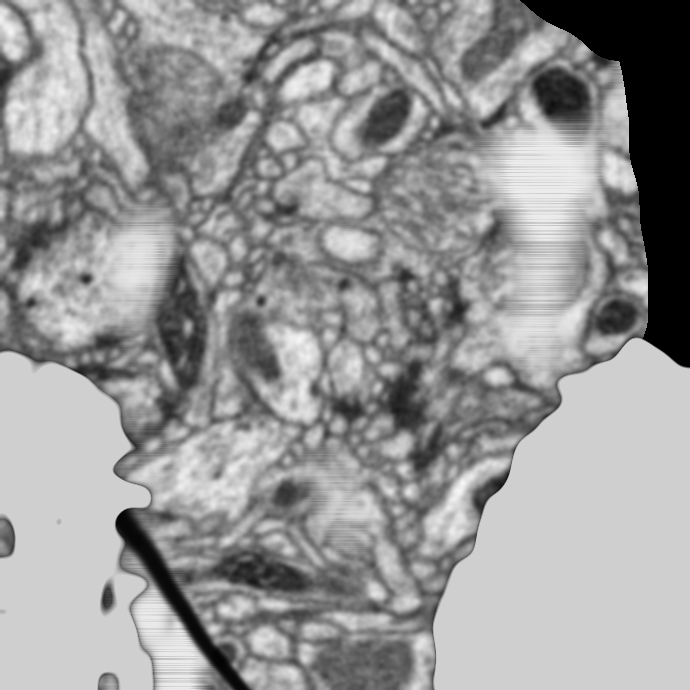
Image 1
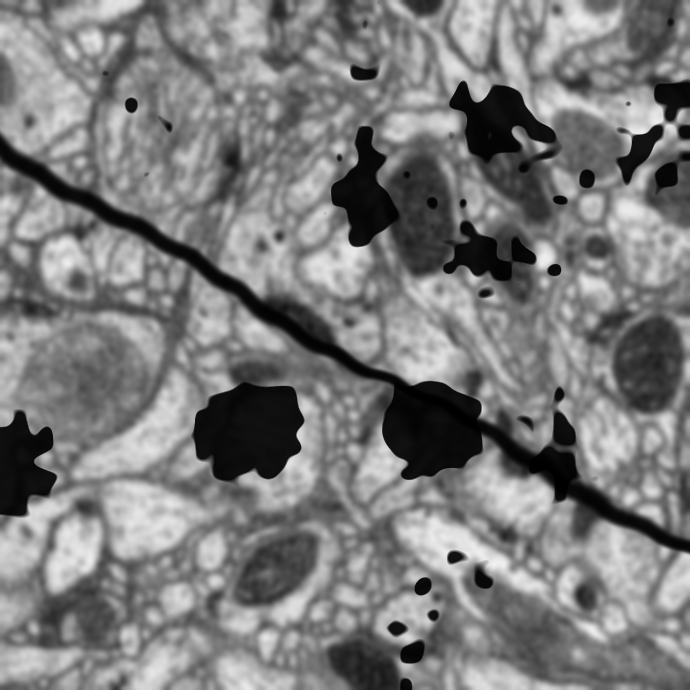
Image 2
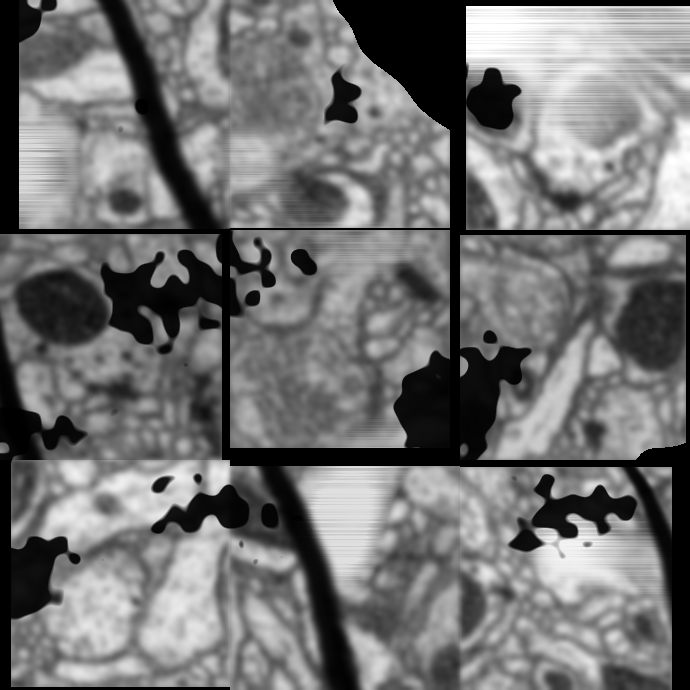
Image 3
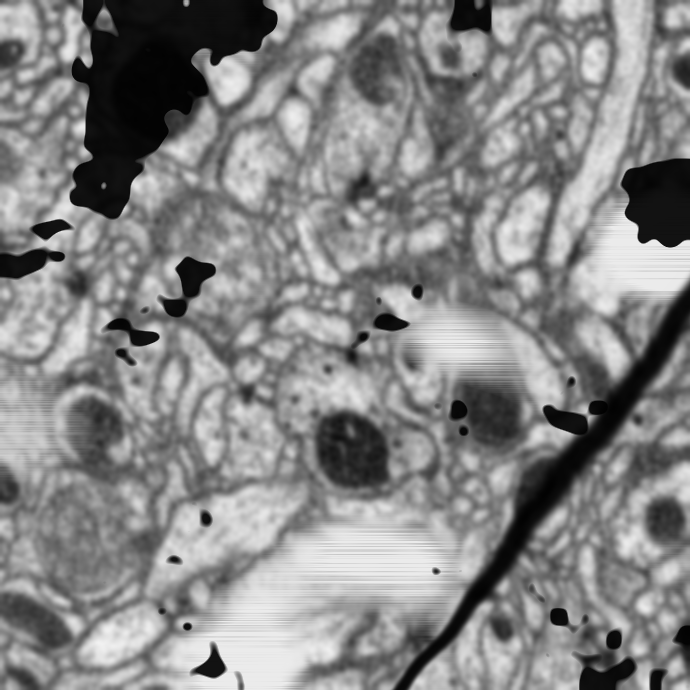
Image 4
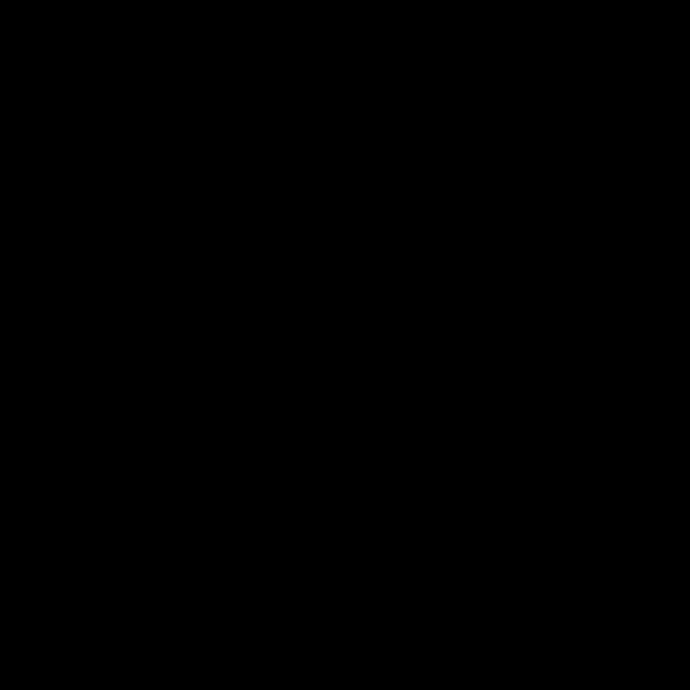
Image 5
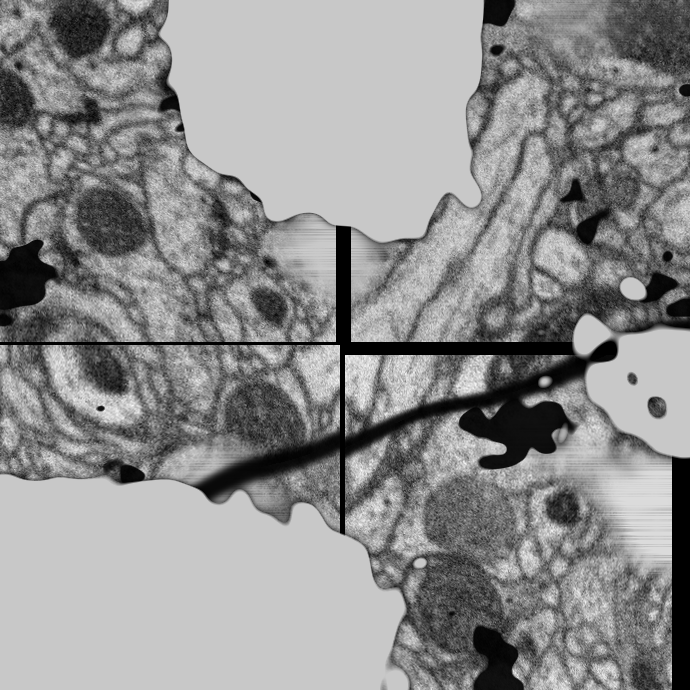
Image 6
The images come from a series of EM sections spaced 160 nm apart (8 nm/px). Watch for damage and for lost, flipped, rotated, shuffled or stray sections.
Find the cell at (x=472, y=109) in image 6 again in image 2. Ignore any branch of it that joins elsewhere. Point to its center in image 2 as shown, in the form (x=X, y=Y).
(x=470, y=32)

